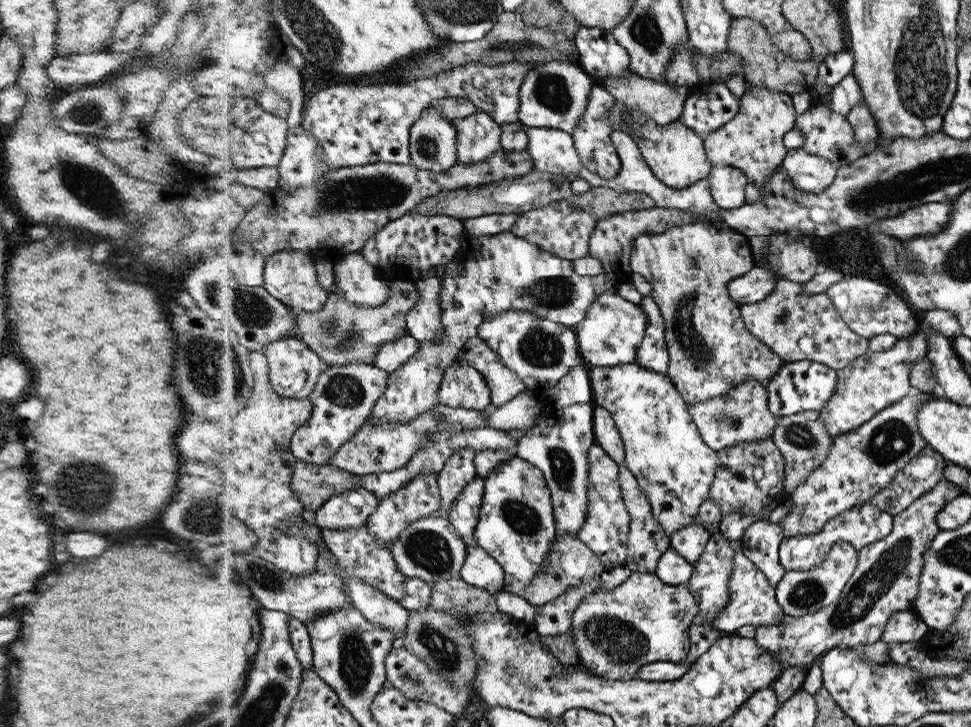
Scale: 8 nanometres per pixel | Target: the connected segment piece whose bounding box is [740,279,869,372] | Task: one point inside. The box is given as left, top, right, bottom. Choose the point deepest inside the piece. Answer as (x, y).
(796, 325)

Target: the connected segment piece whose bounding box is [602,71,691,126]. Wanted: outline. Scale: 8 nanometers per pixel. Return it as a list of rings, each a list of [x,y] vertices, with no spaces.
[[[624,71],[622,75],[608,75],[602,83],[604,88],[612,94],[616,102],[623,102],[628,109],[636,109],[636,111],[646,113],[648,120],[661,126],[678,121],[682,110],[685,108],[685,101],[691,92],[691,90],[686,90],[686,86],[656,84],[652,79],[641,77],[632,71]]]

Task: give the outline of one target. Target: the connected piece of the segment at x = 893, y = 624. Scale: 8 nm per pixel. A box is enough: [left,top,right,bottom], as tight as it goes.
[881,611,930,643]

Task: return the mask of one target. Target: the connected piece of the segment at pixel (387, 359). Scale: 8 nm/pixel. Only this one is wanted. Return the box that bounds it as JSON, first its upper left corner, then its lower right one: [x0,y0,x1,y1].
[375,336,422,374]

